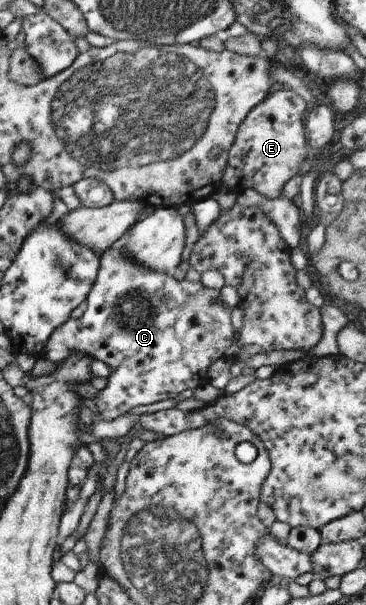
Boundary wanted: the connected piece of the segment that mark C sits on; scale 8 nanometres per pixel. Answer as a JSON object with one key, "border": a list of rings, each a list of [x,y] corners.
{"border":[[[110,248],[99,256],[99,268],[97,269],[97,276],[94,283],[90,288],[90,291],[86,294],[86,309],[80,318],[77,320],[68,319],[55,327],[53,333],[50,333],[46,343],[43,345],[41,355],[42,358],[46,358],[48,361],[60,363],[67,355],[72,352],[88,353],[90,357],[103,361],[112,369],[110,375],[107,377],[107,385],[104,389],[97,391],[92,398],[94,405],[98,409],[98,414],[104,421],[112,421],[121,415],[124,415],[132,407],[136,405],[150,405],[150,403],[156,403],[156,401],[162,401],[163,399],[174,399],[178,393],[184,391],[184,389],[194,389],[208,383],[207,371],[208,366],[216,361],[218,358],[225,357],[224,351],[228,349],[228,346],[236,340],[236,331],[230,325],[230,311],[232,309],[224,306],[216,297],[218,297],[218,290],[212,290],[203,287],[200,282],[190,282],[185,279],[177,281],[173,279],[171,275],[155,272],[151,269],[146,269],[141,265],[135,264],[129,258],[121,252],[121,249]]]}

